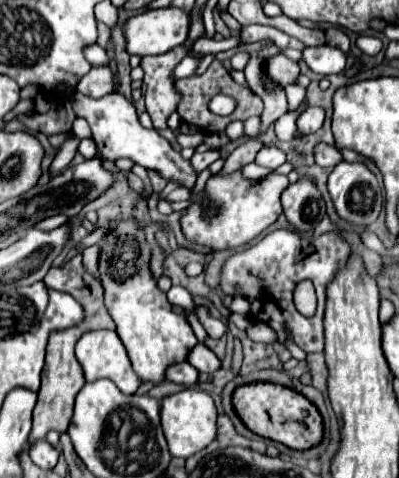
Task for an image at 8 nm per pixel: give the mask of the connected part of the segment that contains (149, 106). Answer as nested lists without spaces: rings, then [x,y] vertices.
[[[181,45],[155,57],[143,57],[143,83],[146,85],[144,93],[145,109],[153,121],[157,131],[167,129],[167,117],[177,109],[181,95],[175,91],[175,81],[171,79],[171,71],[175,65],[187,55],[189,49]]]

